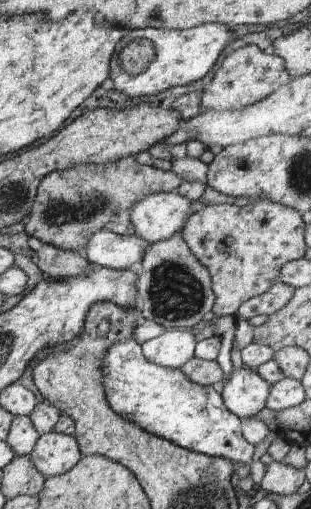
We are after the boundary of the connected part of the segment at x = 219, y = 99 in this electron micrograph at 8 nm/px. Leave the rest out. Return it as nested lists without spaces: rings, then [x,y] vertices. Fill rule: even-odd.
[[[257,44],[245,45],[221,60],[209,84],[203,89],[200,105],[203,110],[241,110],[259,102],[281,86],[285,86],[291,79],[292,77],[286,73],[282,58],[263,53]]]

